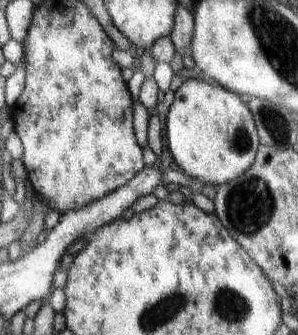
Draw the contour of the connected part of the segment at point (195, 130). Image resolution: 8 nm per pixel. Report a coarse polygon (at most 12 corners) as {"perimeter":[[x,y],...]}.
{"perimeter":[[187,77],[166,141],[187,175],[216,187],[256,160],[251,108]]}

